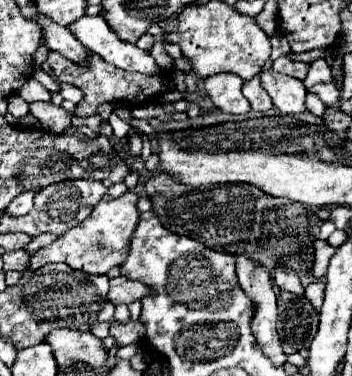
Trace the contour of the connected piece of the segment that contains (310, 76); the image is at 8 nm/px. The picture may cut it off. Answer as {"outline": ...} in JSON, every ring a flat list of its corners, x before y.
{"outline":[[313,61,309,65,307,77,303,79,307,89,311,89,317,83,329,83,329,81,333,81,333,75,331,75,331,67,329,67,327,61]]}

